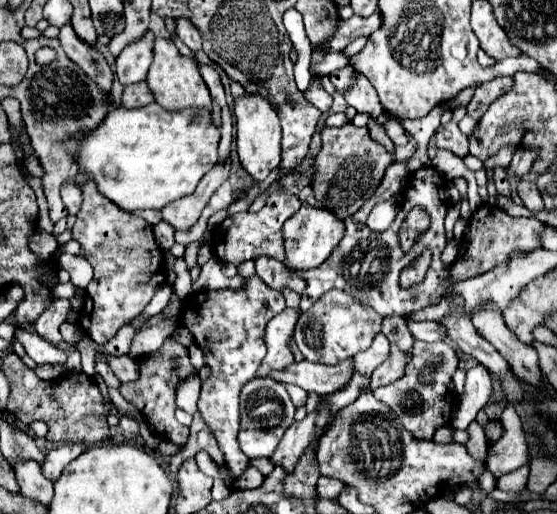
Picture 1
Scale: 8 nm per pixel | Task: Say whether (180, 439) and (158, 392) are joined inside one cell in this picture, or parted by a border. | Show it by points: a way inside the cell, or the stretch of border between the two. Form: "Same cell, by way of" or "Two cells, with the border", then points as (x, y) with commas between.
Same cell, by way of (171, 421), (171, 405)

